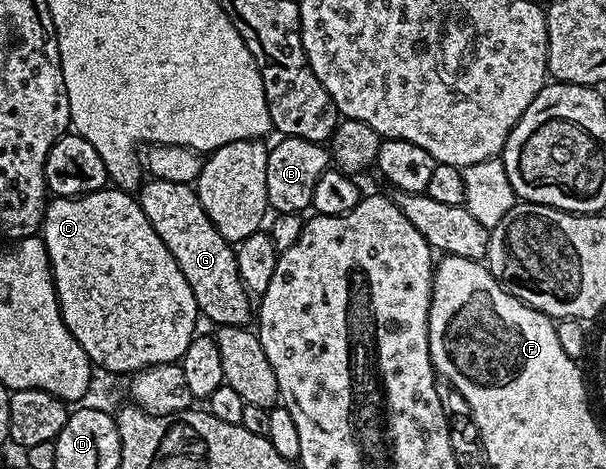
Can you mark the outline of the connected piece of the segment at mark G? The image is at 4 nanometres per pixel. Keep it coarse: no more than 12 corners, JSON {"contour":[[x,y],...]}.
{"contour":[[148,179],[138,200],[197,310],[247,326],[254,301],[233,242],[195,188]]}

